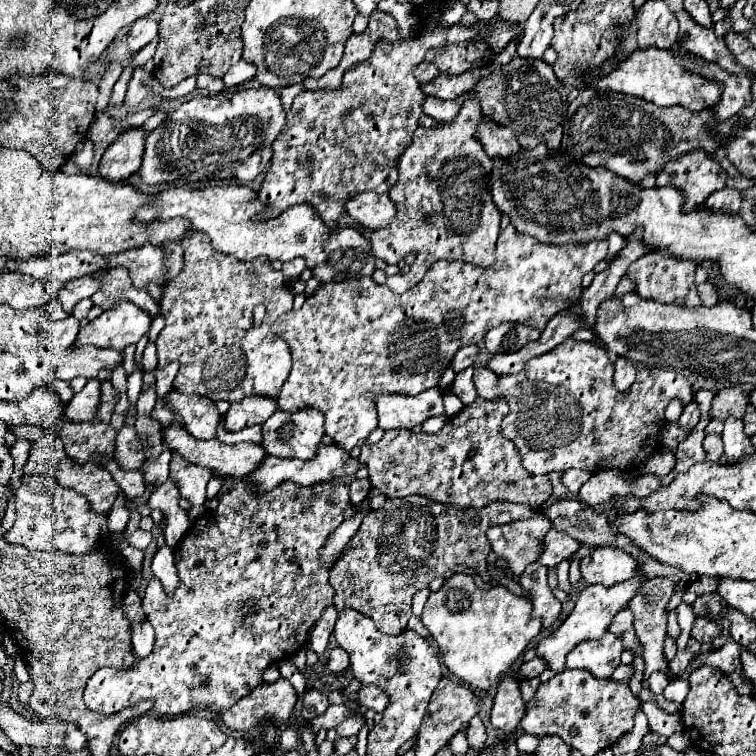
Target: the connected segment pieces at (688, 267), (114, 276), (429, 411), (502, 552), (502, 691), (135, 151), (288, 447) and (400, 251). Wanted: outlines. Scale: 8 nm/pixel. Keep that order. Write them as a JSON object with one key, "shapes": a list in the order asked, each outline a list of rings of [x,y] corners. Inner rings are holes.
{"shapes":[[[[651,251],[651,253],[643,255],[641,259],[637,259],[633,265],[629,265],[625,277],[629,277],[635,283],[635,293],[641,295],[643,299],[651,299],[651,301],[679,307],[685,303],[685,295],[693,287],[695,267],[697,265],[693,261],[677,261],[665,253]]],[[[125,267],[107,269],[105,273],[95,273],[95,277],[99,279],[99,289],[95,295],[91,295],[93,305],[99,305],[101,309],[109,309],[113,299],[123,297],[127,301],[133,301],[137,307],[145,309],[147,313],[151,313],[151,317],[159,313],[159,305],[149,297],[149,293],[145,289],[139,291],[133,287]]],[[[437,387],[419,393],[419,395],[401,395],[401,393],[379,393],[375,399],[379,411],[381,429],[411,429],[421,425],[429,417],[443,415],[441,391]]],[[[545,515],[533,519],[517,519],[505,525],[493,525],[487,531],[491,551],[497,559],[507,561],[507,567],[521,575],[529,563],[541,553],[541,537],[549,531],[551,521]]],[[[505,677],[499,683],[493,709],[491,709],[491,725],[501,729],[503,733],[513,733],[521,719],[525,717],[525,703],[521,699],[519,681],[515,677]]],[[[141,127],[125,129],[103,153],[103,161],[99,163],[99,173],[109,181],[123,181],[135,171],[139,171],[145,151],[147,131]]],[[[301,409],[295,413],[275,411],[263,423],[263,449],[275,457],[309,459],[325,433],[323,415],[317,409]]],[[[467,101],[457,117],[445,127],[417,127],[413,143],[399,159],[399,179],[389,189],[389,197],[395,201],[399,213],[393,225],[371,235],[373,257],[383,259],[385,263],[397,265],[407,253],[417,251],[411,269],[405,275],[393,277],[396,286],[388,286],[394,293],[403,294],[418,284],[429,267],[439,259],[465,261],[485,269],[495,265],[495,243],[499,237],[501,213],[497,213],[497,207],[491,201],[487,183],[491,157],[481,149],[479,141],[473,141],[481,115],[477,101]]]]}

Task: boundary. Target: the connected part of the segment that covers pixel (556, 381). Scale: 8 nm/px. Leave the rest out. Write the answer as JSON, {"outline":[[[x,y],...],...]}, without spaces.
{"outline":[[[571,337],[549,353],[529,361],[529,365],[517,375],[497,377],[491,369],[479,367],[475,369],[473,383],[479,397],[489,401],[505,399],[509,403],[511,411],[501,423],[501,433],[515,443],[521,453],[521,463],[531,475],[567,471],[571,467],[587,469],[591,473],[597,469],[639,469],[641,463],[645,463],[653,453],[657,453],[657,437],[665,423],[665,407],[669,405],[669,401],[673,397],[679,397],[685,405],[693,401],[693,389],[687,377],[679,371],[659,367],[642,368],[627,391],[617,391],[613,385],[613,363],[609,355],[595,343],[575,341]]]}

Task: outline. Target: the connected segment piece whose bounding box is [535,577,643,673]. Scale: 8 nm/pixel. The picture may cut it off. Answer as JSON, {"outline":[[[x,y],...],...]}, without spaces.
{"outline":[[[633,577],[633,579],[629,579],[629,581],[621,583],[621,585],[613,585],[613,587],[603,587],[603,585],[589,585],[589,587],[585,587],[583,593],[579,595],[577,603],[575,603],[575,609],[559,625],[559,629],[555,629],[549,637],[545,637],[545,639],[541,639],[537,643],[537,647],[535,647],[537,657],[541,657],[553,673],[561,673],[565,669],[565,655],[573,647],[577,647],[579,643],[601,637],[607,631],[613,615],[617,611],[621,611],[623,607],[627,607],[627,603],[633,599],[633,595],[641,587],[641,583],[643,583],[643,577]]]}

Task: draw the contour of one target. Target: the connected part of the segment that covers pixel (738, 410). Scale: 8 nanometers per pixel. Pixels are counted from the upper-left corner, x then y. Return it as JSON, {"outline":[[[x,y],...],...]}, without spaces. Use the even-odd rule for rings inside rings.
{"outline":[[[725,387],[715,393],[715,397],[711,401],[709,417],[717,419],[721,423],[725,423],[729,417],[741,419],[745,415],[747,403],[749,403],[749,397],[745,391],[741,391],[739,387]]]}

